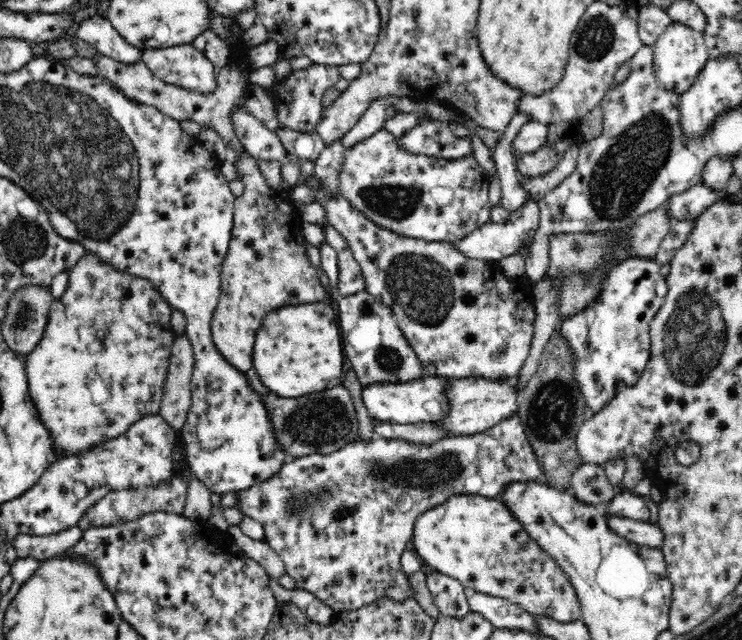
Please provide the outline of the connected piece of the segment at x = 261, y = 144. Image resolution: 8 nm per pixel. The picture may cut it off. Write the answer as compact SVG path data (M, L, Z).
M232 105L231 123L245 152L258 162L278 162L286 166L288 151L275 131L268 130L248 109Z

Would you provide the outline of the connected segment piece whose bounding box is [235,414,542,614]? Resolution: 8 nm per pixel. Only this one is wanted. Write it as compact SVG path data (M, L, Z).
M514 414L512 418L504 420L502 424L494 426L494 428L488 428L486 432L473 435L457 435L456 438L440 440L438 444L424 444L422 446L421 444L411 444L411 442L404 442L403 440L388 440L384 437L376 436L374 442L366 447L362 441L356 440L356 442L348 444L346 448L340 448L340 450L336 450L336 452L326 456L314 454L312 456L294 458L292 462L282 466L278 476L270 478L268 482L262 482L258 486L252 486L250 490L242 490L242 492L236 492L235 494L240 500L239 508L241 512L262 525L265 534L262 538L263 541L280 556L285 564L286 574L296 581L296 587L315 594L322 602L334 609L337 614L362 608L381 596L392 597L392 599L396 600L411 597L407 576L400 567L400 555L406 548L406 542L414 534L417 519L426 514L428 510L444 504L446 500L456 495L480 495L488 498L499 498L502 492L514 482L530 482L541 479L542 474L538 460L536 460L527 436L524 436L523 427L520 426L517 414Z

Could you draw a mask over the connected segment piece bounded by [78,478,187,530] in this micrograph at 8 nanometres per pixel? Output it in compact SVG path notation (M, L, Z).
M174 478L168 486L156 486L156 488L146 488L146 490L136 490L136 492L133 490L112 491L106 494L94 508L90 508L91 512L84 519L81 519L78 525L81 526L82 530L93 526L105 527L117 525L120 522L130 522L130 520L136 520L144 514L162 511L183 515L186 497L186 478Z

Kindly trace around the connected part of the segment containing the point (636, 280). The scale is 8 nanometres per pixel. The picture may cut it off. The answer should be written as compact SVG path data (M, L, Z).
M630 257L612 262L608 268L608 278L604 280L596 300L590 302L589 308L561 320L558 334L570 343L574 351L575 378L580 380L582 396L591 412L598 412L621 388L633 388L646 370L651 357L651 323L662 309L668 294L667 278L660 274L660 269L660 264L655 260L644 261Z

